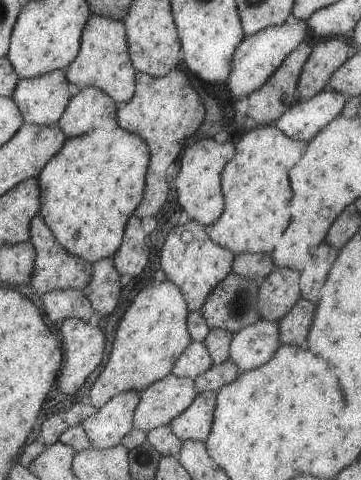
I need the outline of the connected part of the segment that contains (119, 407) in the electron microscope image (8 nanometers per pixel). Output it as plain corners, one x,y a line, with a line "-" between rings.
127,390
108,399
93,415
81,421
91,448
104,450
120,443
132,428
132,413
139,403
139,393

